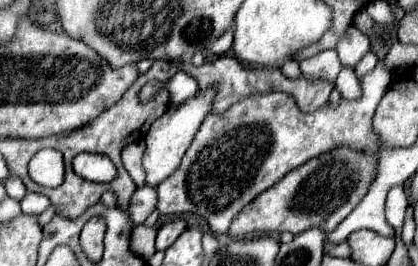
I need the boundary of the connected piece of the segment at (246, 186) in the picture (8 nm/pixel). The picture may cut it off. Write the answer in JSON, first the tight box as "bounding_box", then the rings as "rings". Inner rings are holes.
{"bounding_box":[158,61,392,235],"rings":[[[380,61],[376,65],[376,69],[372,73],[368,73],[366,77],[362,77],[360,81],[362,81],[362,97],[358,101],[342,99],[338,107],[326,105],[314,113],[298,111],[294,99],[286,93],[270,93],[270,95],[262,95],[262,97],[244,99],[222,115],[212,115],[212,113],[206,115],[198,133],[194,135],[192,145],[188,147],[188,151],[184,155],[182,165],[166,181],[160,183],[158,211],[166,213],[166,215],[196,213],[208,221],[210,231],[214,235],[220,235],[220,233],[228,231],[232,219],[242,211],[242,207],[246,207],[254,197],[258,197],[258,193],[272,187],[288,171],[300,167],[302,163],[306,163],[314,157],[320,157],[326,151],[332,151],[340,145],[350,147],[354,151],[368,153],[368,155],[376,155],[378,139],[372,129],[372,115],[374,115],[380,99],[384,97],[386,89],[392,83],[392,73],[390,71],[386,73],[384,61]]]}

